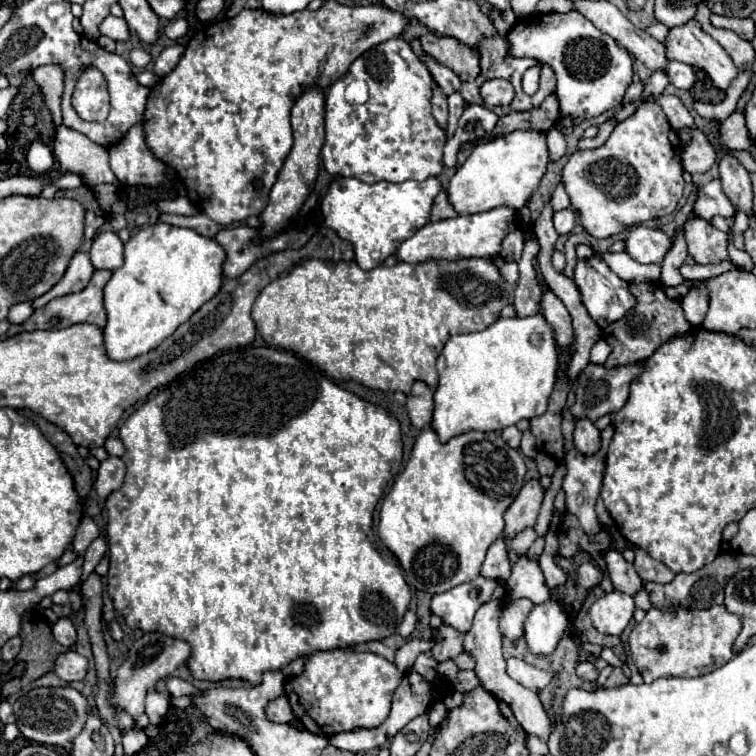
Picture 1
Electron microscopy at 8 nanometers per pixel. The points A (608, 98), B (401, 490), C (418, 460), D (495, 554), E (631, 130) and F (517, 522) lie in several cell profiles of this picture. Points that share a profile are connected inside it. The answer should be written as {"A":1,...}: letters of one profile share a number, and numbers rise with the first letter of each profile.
{"A":1,"B":2,"C":2,"D":3,"E":4,"F":5}

